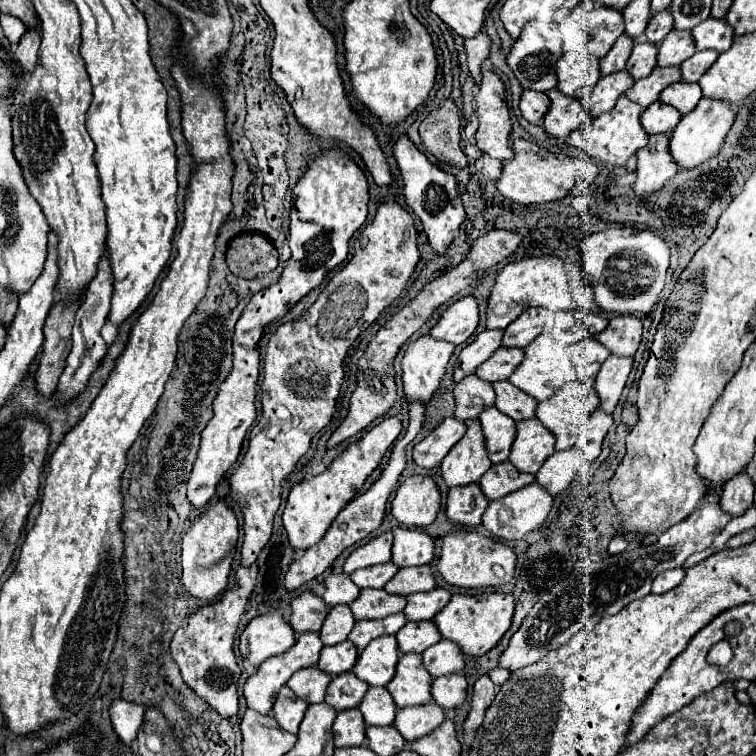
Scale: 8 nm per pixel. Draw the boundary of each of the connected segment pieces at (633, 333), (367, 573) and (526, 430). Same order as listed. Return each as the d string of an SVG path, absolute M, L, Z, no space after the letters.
M615 316L595 338L615 356L633 356L641 342L641 330L643 324L637 316Z
M385 562L385 564L369 566L369 568L363 568L363 570L355 570L351 574L351 580L359 588L383 588L397 570L399 568L393 562Z
M537 418L517 422L517 436L509 460L521 472L537 474L541 464L553 452L555 452L555 436Z

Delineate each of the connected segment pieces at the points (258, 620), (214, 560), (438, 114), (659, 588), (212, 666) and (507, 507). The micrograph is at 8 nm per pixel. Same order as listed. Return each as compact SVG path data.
M279 610L255 616L241 632L239 650L253 666L287 652L295 644L295 632Z
M211 504L201 516L195 518L193 526L183 534L181 540L181 566L183 576L181 584L187 588L187 592L199 600L213 600L217 594L221 594L227 586L227 578L231 572L231 562L235 556L235 544L239 536L239 522L235 512L223 504Z
M445 98L421 122L419 132L421 132L421 140L425 148L435 158L463 168L467 166L467 158L459 146L459 140L461 140L459 126L461 126L461 112L451 98Z
M673 568L673 570L667 570L667 572L663 572L661 576L657 576L655 580L653 580L653 594L665 594L665 592L669 592L669 590L673 590L681 580L683 580L683 576L685 576L685 570L683 568Z
M239 566L237 568L237 580L235 586L225 590L225 594L213 602L205 604L191 616L187 616L181 626L177 628L173 642L171 642L171 654L173 660L181 668L183 680L201 696L213 710L217 710L221 716L233 718L237 716L237 680L239 680L239 666L233 652L235 632L239 626L241 616L245 614L247 598L253 592L257 576L257 566Z
M533 482L525 488L519 488L517 492L511 492L509 496L503 496L501 500L489 502L489 506L483 514L483 526L491 534L495 534L503 540L519 540L527 532L537 530L545 522L545 518L551 510L551 504L553 504L553 496L549 496L549 492L545 492L537 482Z

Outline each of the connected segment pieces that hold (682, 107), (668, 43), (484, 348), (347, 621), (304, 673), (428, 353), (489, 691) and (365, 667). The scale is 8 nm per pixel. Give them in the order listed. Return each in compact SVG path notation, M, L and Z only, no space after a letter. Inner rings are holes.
M679 80L677 84L671 84L669 88L665 88L661 92L659 100L665 102L665 104L675 106L681 114L687 114L687 112L691 112L697 106L701 96L703 94L701 94L701 88L699 88L697 82L683 82L683 80Z
M671 30L665 40L659 44L657 66L681 66L683 60L691 58L697 52L693 36L689 30Z
M483 330L481 334L477 334L475 340L467 344L459 354L453 376L455 382L473 374L479 364L489 360L489 356L493 356L493 352L501 346L501 340L503 340L503 330Z
M337 604L327 614L319 636L321 636L325 646L339 644L339 642L347 640L347 636L353 630L353 626L355 626L355 618L353 618L351 608L347 604Z
M311 666L311 668L303 668L301 672L297 672L287 682L287 686L307 704L317 704L317 702L323 702L325 690L331 680L333 680L331 674L325 674L317 666Z
M431 334L409 342L401 360L403 388L407 400L427 402L431 398L431 394L439 388L453 348L453 344L437 340Z
M482 676L475 682L473 698L471 698L471 710L469 710L467 720L463 722L463 734L465 736L469 736L475 728L481 726L481 722L485 718L485 712L493 703L495 696L495 686L490 685L489 676Z
M381 636L371 640L369 646L359 654L353 672L369 686L387 686L395 676L399 660L399 648L395 636Z

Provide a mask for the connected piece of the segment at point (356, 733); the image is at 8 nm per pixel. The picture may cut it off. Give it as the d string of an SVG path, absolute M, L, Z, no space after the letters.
M359 708L339 712L333 722L335 746L361 746L365 742L365 722Z

